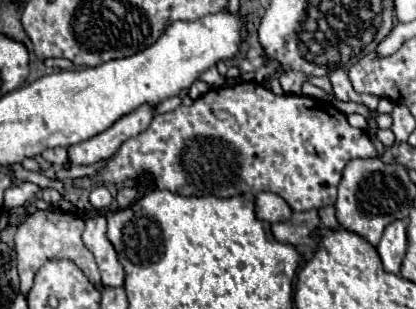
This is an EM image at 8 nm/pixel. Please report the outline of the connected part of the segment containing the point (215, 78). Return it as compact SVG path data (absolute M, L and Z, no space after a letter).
M212 65L208 71L204 71L204 73L200 75L200 79L206 81L206 83L210 83L210 87L218 87L218 85L222 83L222 75L218 73L216 65Z

